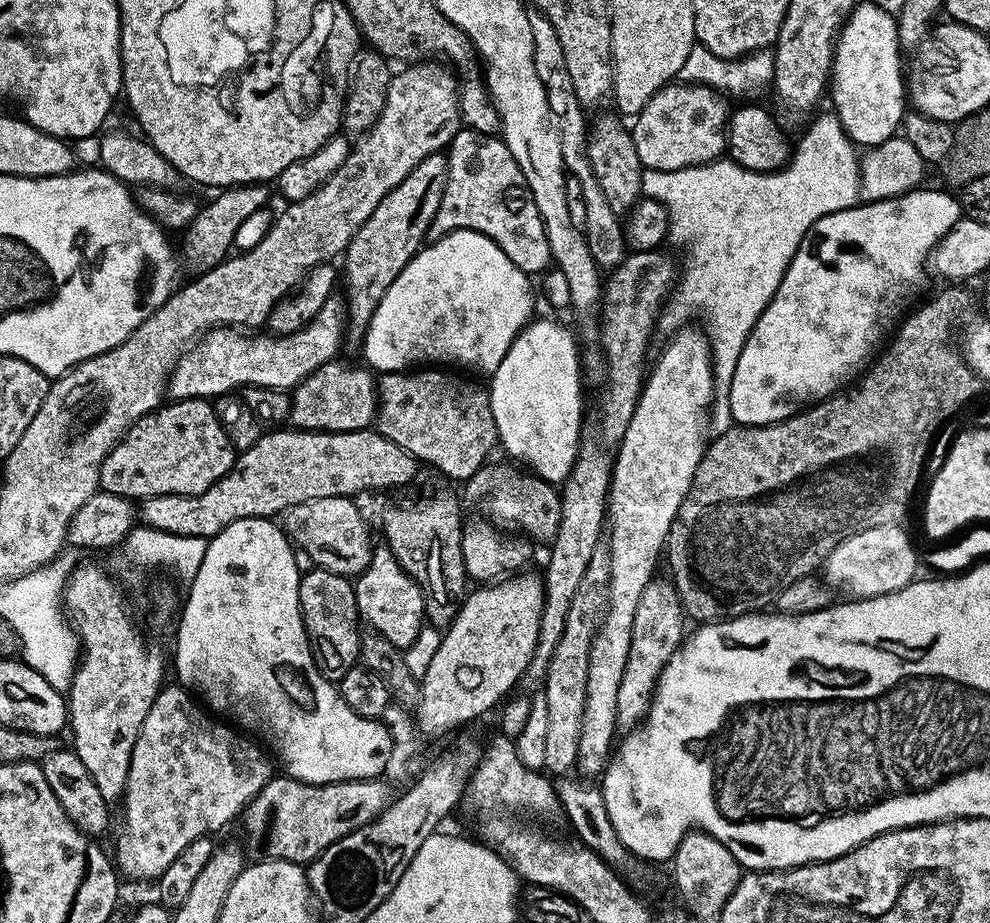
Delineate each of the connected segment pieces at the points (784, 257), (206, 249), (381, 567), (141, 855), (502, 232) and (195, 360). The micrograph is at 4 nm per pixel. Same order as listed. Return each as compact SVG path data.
M835 114L828 116L820 116L808 128L808 133L800 140L800 145L795 145L794 151L791 153L790 159L783 168L774 172L751 172L748 168L734 163L731 158L721 158L713 160L710 164L700 164L696 168L683 168L682 170L674 170L673 172L663 172L662 170L647 170L642 176L643 195L652 200L657 200L664 204L668 212L668 233L667 239L672 242L676 248L684 248L684 273L679 273L678 283L675 285L674 291L670 296L670 304L672 300L672 312L676 316L692 315L694 319L700 320L700 324L704 327L703 335L706 337L710 345L710 355L714 365L714 409L716 408L716 424L717 429L723 430L729 427L732 420L732 411L728 405L728 387L732 381L734 374L734 366L738 366L738 354L742 354L742 346L746 346L746 338L750 334L750 330L754 330L754 326L758 322L758 318L762 314L762 310L766 310L766 306L774 298L774 294L778 290L778 286L782 282L782 278L786 274L786 270L790 266L790 262L794 258L794 254L798 250L798 246L804 240L804 235L814 226L814 222L818 222L818 218L822 218L826 214L834 214L838 210L846 210L847 208L856 207L860 200L860 160L858 159L857 145L848 139L844 128L840 125L840 119Z
M264 184L233 185L217 193L207 205L201 205L196 216L185 228L182 238L182 252L185 260L200 272L208 272L227 259L230 246L236 241L237 231L250 214L261 211L267 204L268 190Z
M387 546L373 549L372 558L364 572L355 577L356 609L360 612L361 621L374 629L383 638L392 642L401 650L408 649L426 624L426 596L421 586L416 584L398 564L393 552Z
M175 687L161 688L154 706L150 706L150 714L146 714L138 742L134 742L130 774L122 797L124 825L116 840L116 856L114 852L115 867L132 880L155 881L190 842L226 827L235 816L237 819L274 776L267 754L254 741L247 740L243 731L235 732L220 721L223 719L209 715L189 689Z
M465 127L452 137L446 155L448 177L438 214L434 214L434 222L428 227L427 239L441 240L446 234L458 230L481 232L493 240L525 275L547 271L552 255L544 223L526 186L526 178L503 139L499 135L487 136Z
M337 297L326 302L300 331L292 335L277 336L260 332L246 336L240 330L226 326L208 329L175 362L166 384L173 401L209 399L228 392L242 390L250 385L290 390L310 375L318 366L331 363L344 342L344 304Z

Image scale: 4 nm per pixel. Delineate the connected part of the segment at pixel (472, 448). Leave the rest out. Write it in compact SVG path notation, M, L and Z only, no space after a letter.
M405 370L402 372L385 372L378 380L378 403L376 405L376 418L374 421L375 431L381 432L386 438L390 438L390 442L398 442L398 446L402 446L402 450L414 454L421 465L429 464L430 467L437 468L444 475L441 477L447 478L452 482L457 482L456 480L459 480L459 482L469 480L476 471L486 464L486 461L489 459L487 456L491 454L492 447L497 447L498 444L494 410L492 409L492 397L489 389L485 385L483 388L482 385L475 384L472 380L467 380L464 376L467 375L457 374L452 370Z

